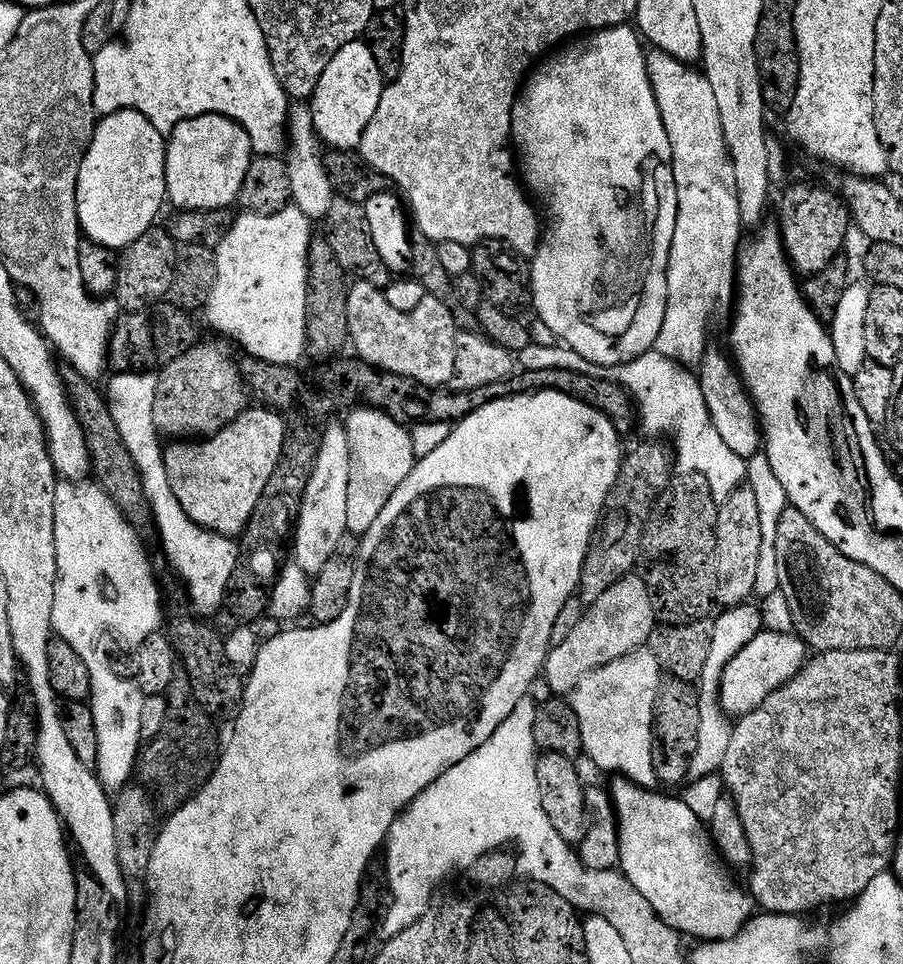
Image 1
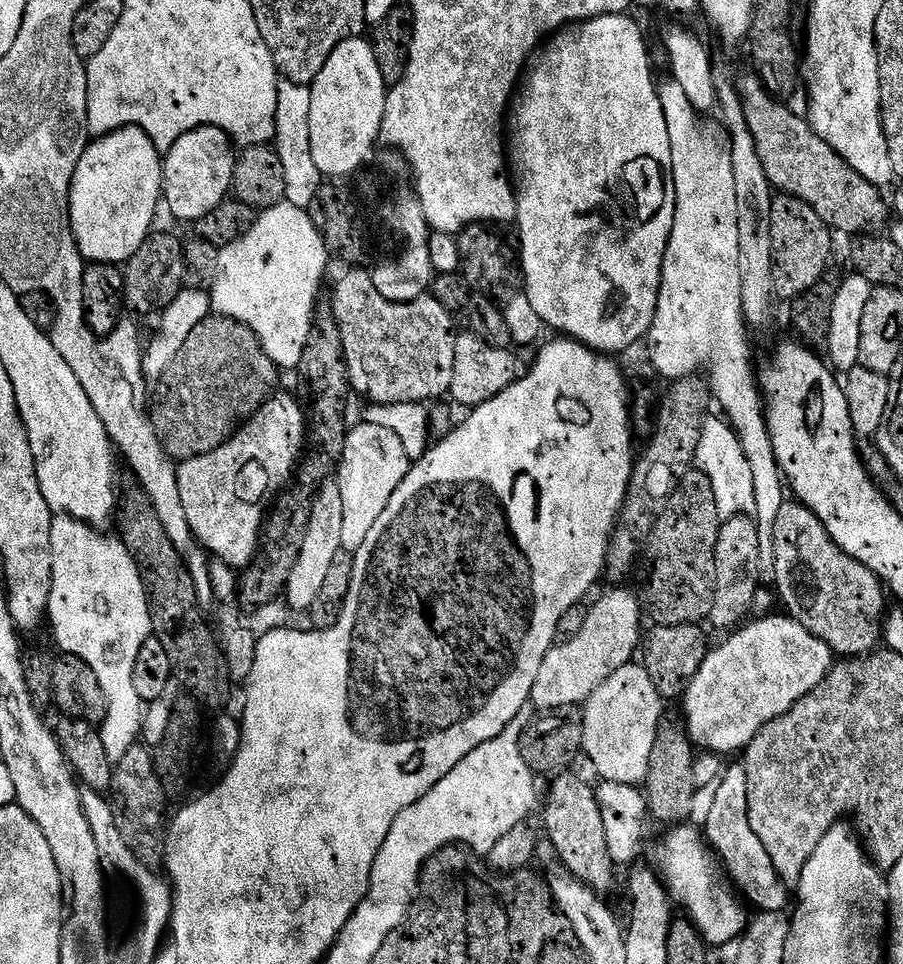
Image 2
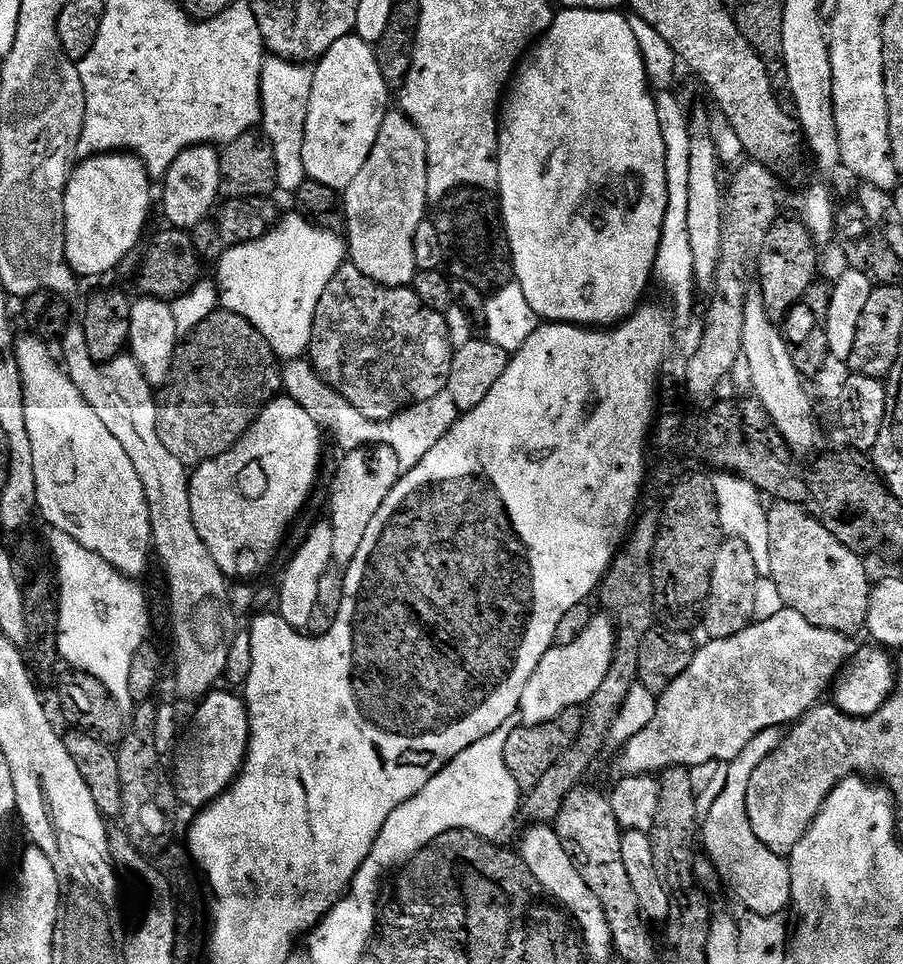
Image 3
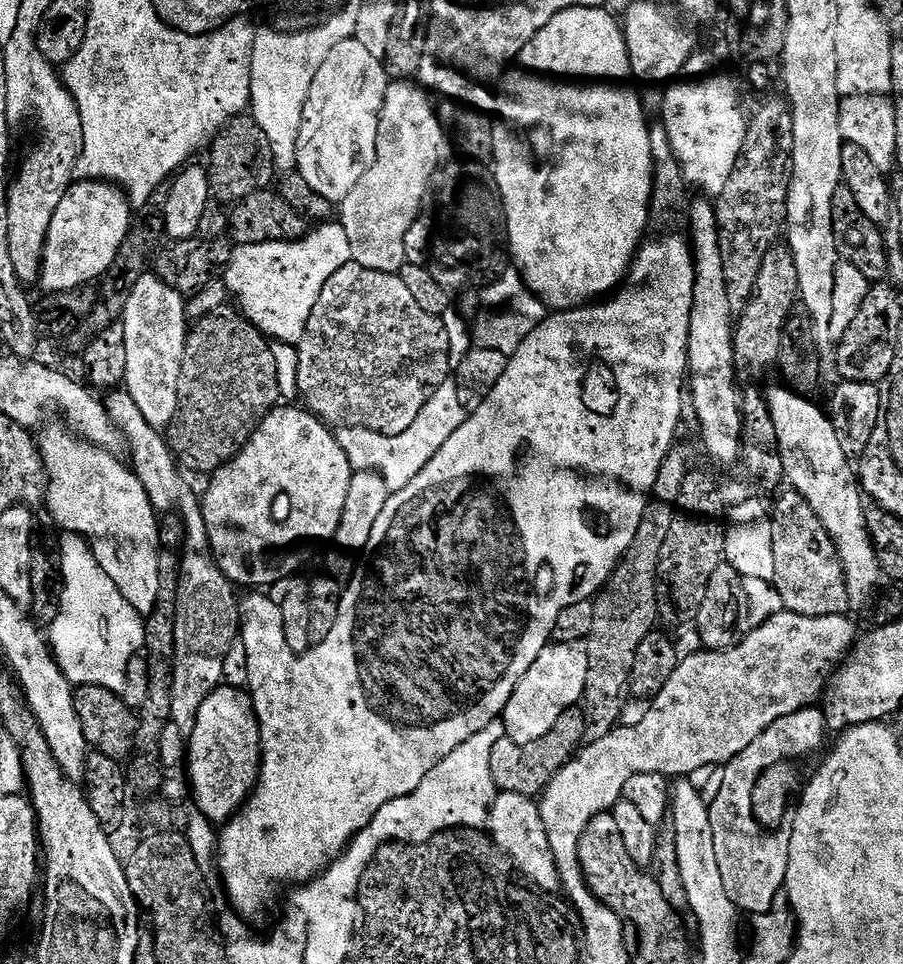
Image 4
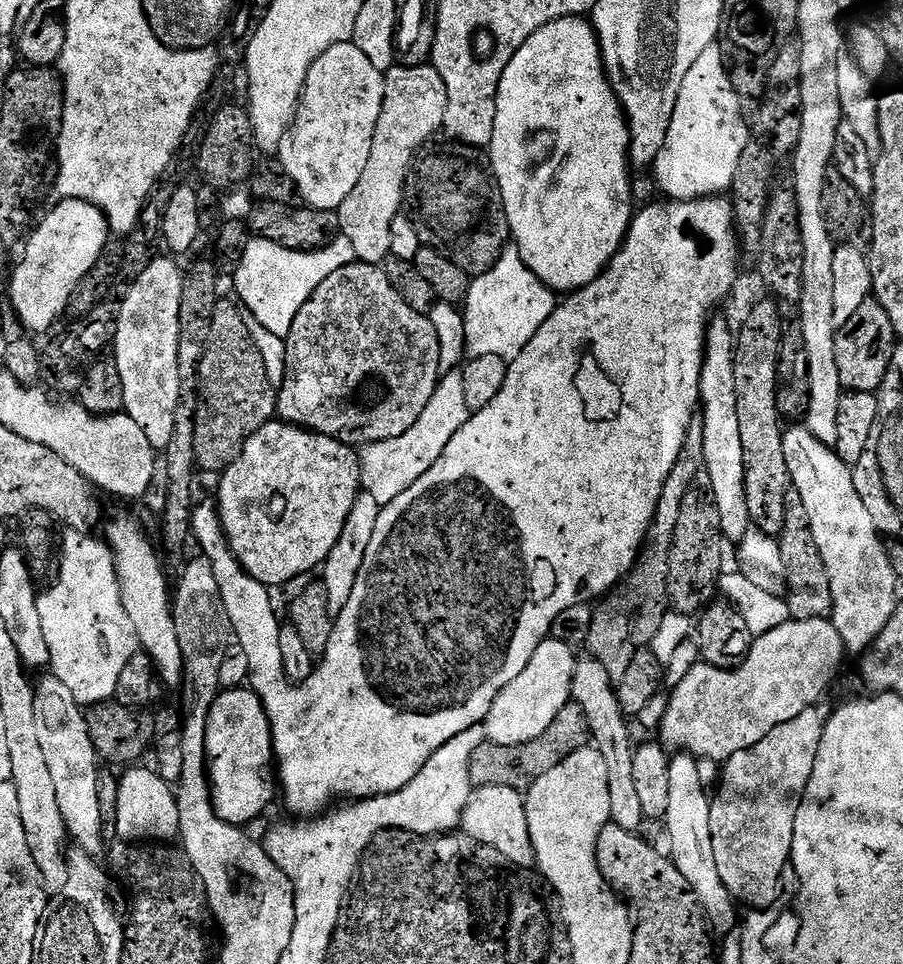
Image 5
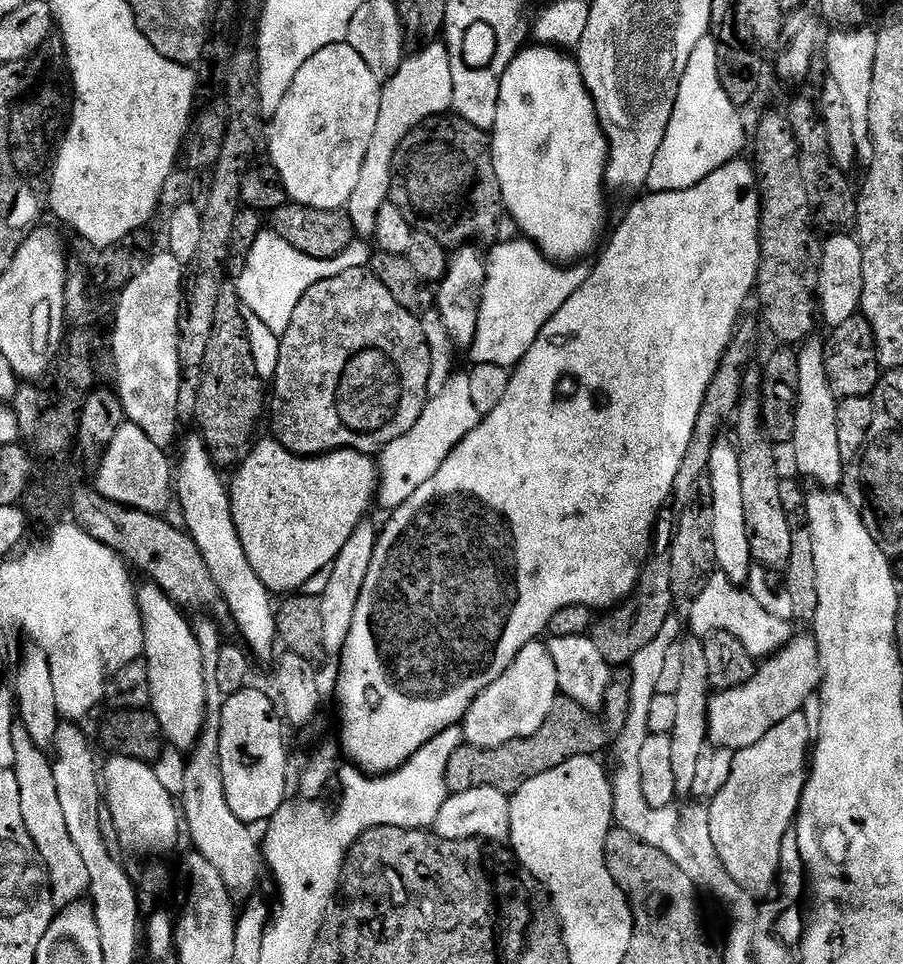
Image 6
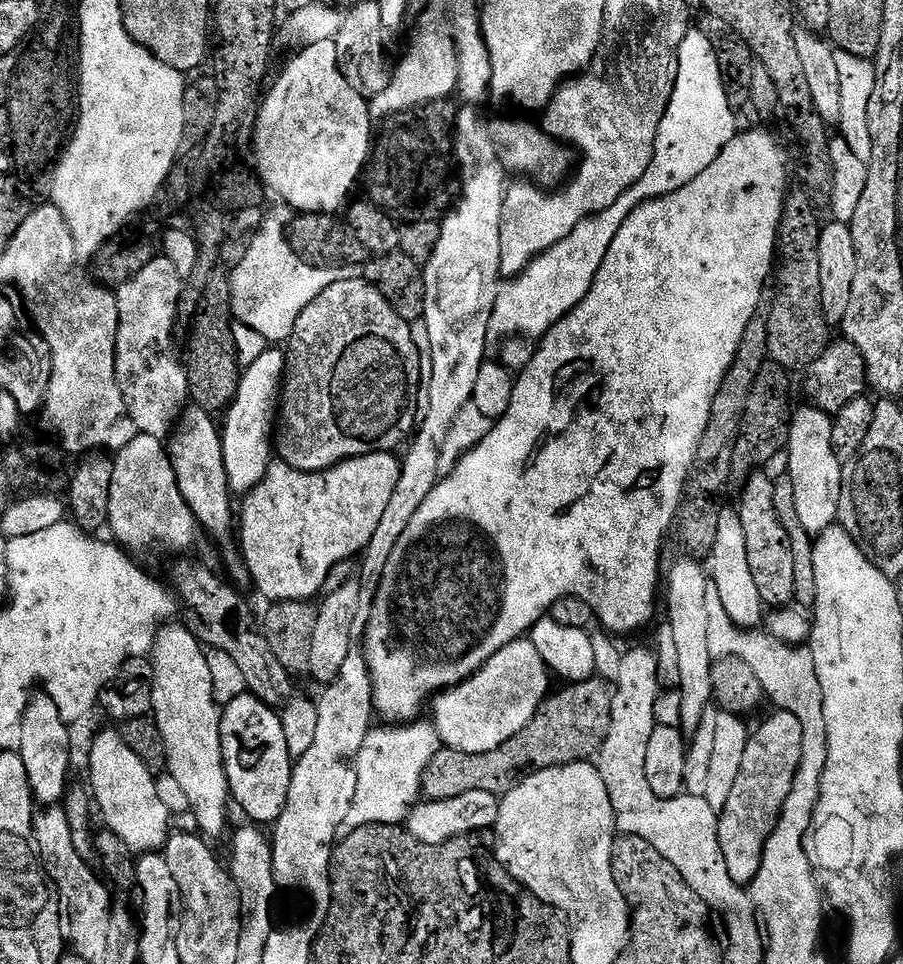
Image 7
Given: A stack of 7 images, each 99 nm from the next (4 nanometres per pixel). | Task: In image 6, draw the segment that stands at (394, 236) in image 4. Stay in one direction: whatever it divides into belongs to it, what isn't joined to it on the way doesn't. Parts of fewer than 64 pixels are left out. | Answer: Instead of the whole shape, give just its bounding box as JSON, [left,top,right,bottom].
[346,42,454,237]

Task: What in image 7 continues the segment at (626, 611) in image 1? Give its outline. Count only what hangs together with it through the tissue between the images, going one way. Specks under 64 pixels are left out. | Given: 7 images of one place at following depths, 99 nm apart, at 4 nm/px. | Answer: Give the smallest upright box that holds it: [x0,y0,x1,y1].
[436,638,549,756]

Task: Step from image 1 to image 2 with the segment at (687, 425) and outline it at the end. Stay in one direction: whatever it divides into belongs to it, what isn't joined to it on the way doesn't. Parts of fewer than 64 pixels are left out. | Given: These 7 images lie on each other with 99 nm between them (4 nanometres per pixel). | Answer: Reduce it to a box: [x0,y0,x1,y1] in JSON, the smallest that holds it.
[694,414,755,518]

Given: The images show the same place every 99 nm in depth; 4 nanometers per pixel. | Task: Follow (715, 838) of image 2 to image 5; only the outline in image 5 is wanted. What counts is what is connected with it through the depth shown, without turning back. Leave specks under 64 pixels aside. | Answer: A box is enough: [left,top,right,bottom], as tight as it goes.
[710,708,824,911]

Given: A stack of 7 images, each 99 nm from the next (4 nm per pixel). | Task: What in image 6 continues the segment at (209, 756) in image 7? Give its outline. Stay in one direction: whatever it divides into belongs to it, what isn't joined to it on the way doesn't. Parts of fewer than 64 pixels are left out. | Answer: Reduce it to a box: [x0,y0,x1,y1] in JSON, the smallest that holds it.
[136,582,206,750]

